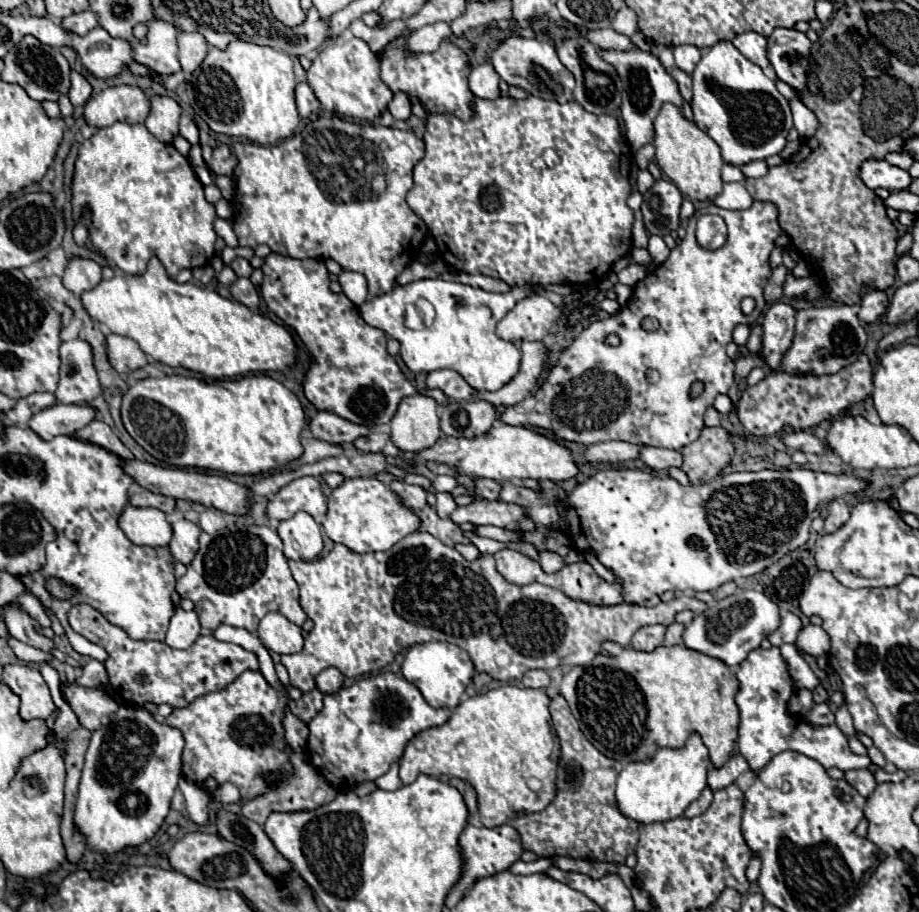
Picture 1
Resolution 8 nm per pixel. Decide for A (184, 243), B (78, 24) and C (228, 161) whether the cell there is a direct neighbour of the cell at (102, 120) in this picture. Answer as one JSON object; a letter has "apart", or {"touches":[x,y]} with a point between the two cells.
{"A":{"touches":[121,122]},"B":"apart","C":"apart"}

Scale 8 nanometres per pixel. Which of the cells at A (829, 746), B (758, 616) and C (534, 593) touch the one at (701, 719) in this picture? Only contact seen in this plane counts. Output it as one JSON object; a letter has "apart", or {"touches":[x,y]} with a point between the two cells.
{"A":{"touches":[738,709]},"B":{"touches":[708,655]},"C":{"touches":[601,653]}}

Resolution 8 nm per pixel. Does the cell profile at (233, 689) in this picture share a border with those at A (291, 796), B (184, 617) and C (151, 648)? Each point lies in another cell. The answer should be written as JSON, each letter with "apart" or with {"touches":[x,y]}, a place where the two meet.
{"A":{"touches":[269,771]},"B":"apart","C":{"touches":[218,690]}}

